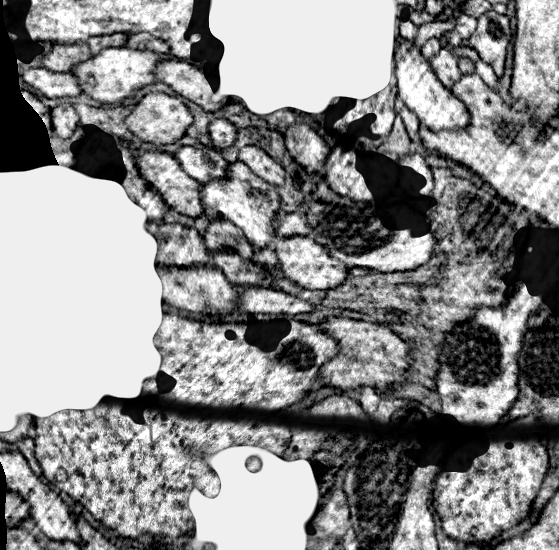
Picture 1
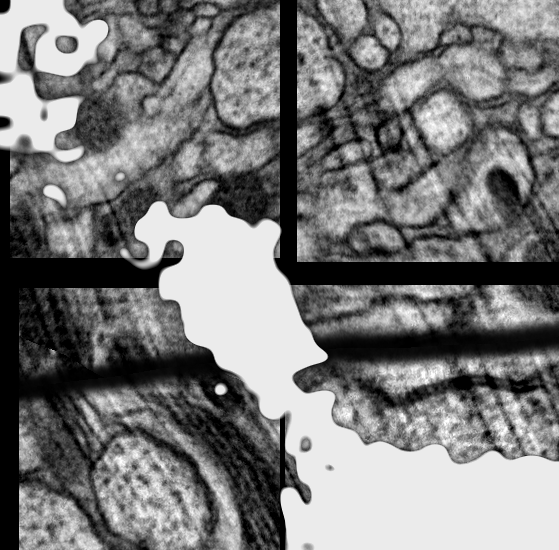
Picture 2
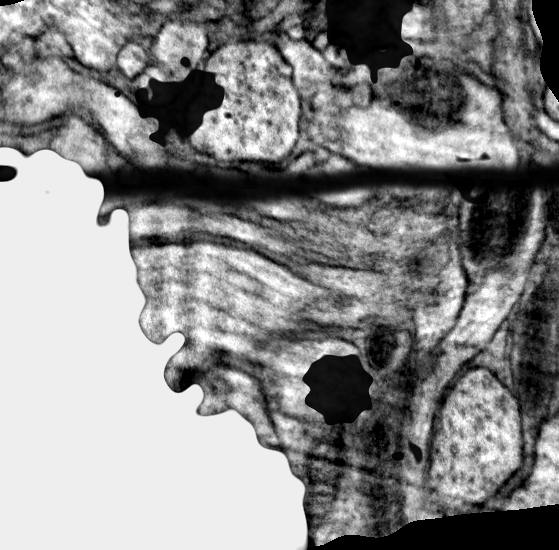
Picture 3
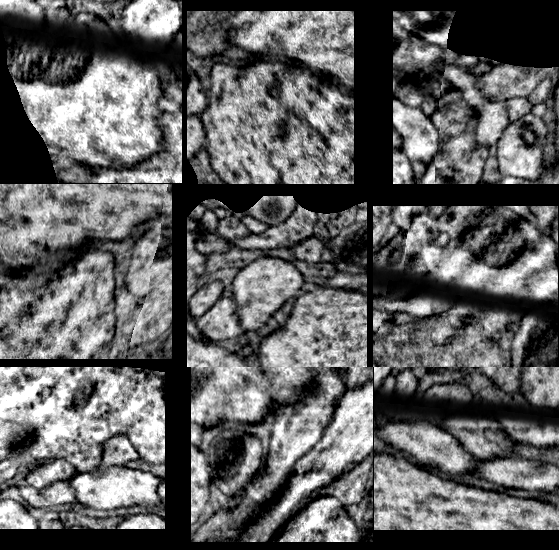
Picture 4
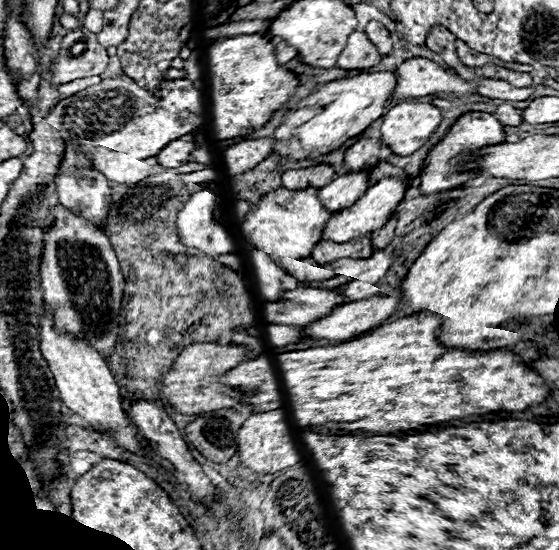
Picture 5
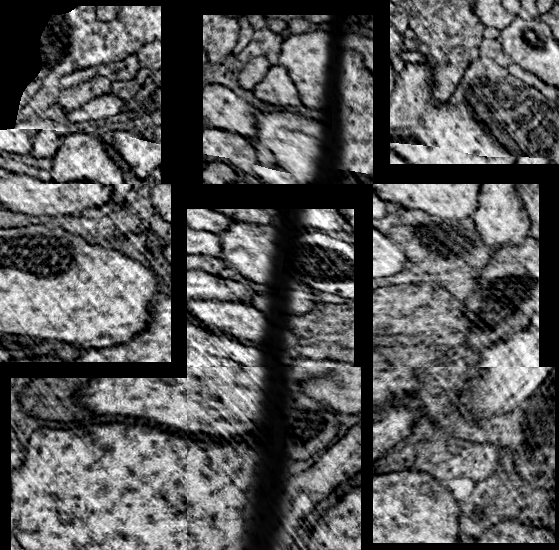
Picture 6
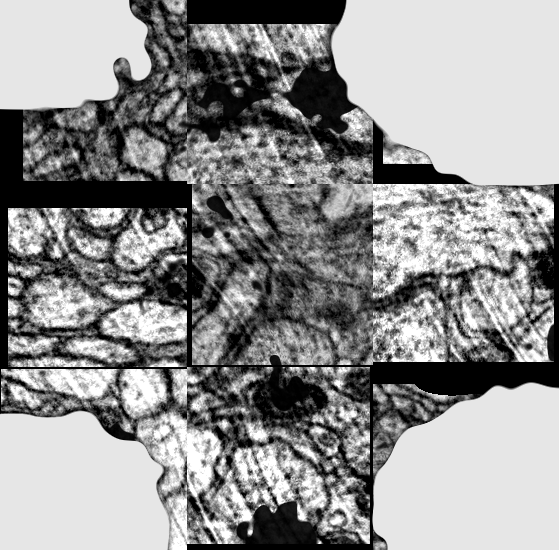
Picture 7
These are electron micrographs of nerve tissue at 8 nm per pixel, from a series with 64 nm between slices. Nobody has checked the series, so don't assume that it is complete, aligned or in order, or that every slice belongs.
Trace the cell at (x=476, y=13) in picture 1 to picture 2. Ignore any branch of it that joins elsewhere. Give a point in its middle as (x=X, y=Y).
(x=113, y=2)

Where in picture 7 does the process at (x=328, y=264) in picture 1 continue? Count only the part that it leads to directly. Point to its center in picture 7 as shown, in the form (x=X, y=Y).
(x=138, y=321)

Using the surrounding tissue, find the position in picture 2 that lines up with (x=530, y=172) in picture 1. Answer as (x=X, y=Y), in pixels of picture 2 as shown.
(x=91, y=168)

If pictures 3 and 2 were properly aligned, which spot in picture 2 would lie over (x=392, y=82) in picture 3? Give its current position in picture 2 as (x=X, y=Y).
(x=124, y=104)

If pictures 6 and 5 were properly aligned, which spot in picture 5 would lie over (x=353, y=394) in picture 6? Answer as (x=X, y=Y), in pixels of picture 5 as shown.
(x=181, y=401)

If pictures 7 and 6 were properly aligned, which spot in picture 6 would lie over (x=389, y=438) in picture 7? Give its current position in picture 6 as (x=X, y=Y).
(x=459, y=4)

